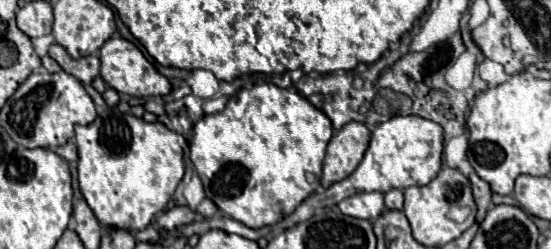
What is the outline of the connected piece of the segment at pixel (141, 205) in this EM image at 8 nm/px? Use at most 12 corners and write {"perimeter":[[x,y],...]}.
{"perimeter":[[104,110],[76,126],[78,184],[140,232],[184,176],[178,134]]}

